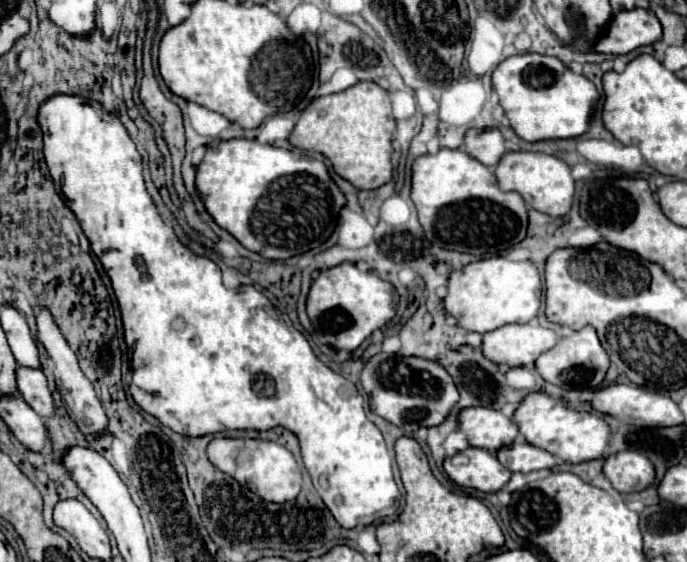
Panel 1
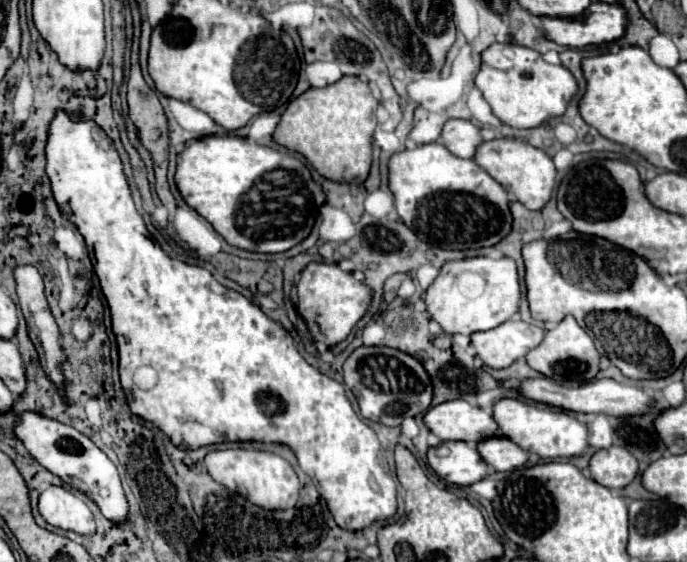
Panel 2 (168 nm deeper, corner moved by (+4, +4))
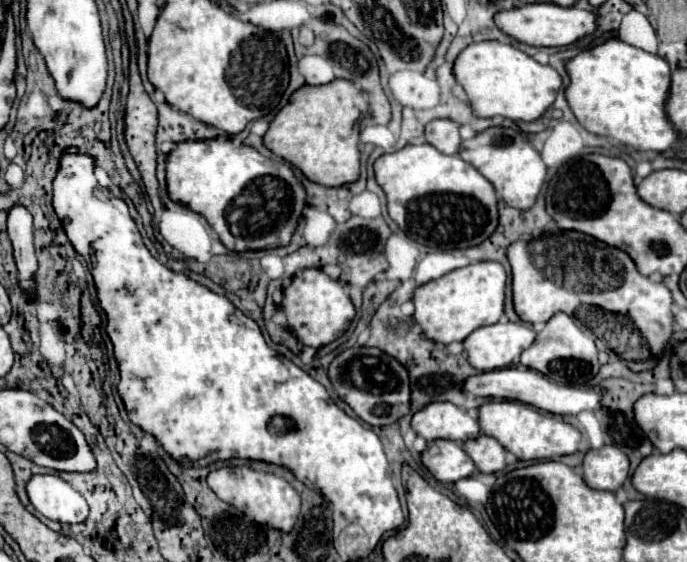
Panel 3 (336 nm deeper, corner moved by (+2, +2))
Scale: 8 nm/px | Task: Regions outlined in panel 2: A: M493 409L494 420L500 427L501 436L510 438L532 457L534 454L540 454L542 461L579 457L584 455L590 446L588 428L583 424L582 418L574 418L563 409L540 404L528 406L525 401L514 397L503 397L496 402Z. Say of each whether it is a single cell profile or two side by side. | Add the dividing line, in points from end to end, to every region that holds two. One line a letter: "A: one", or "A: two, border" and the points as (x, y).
A: one

